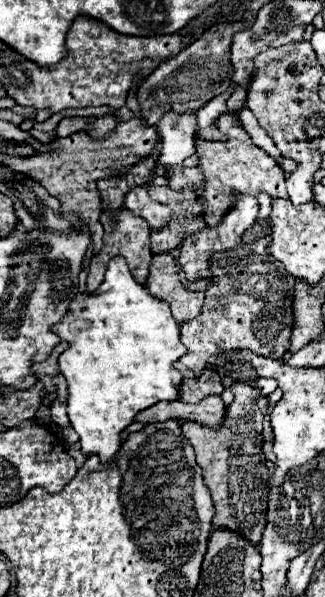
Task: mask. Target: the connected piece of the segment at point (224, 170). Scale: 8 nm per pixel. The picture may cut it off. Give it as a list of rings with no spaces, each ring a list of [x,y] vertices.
[[[223,114],[219,116],[217,124],[219,130],[225,132],[227,140],[223,142],[209,142],[209,140],[199,140],[195,136],[195,148],[197,148],[197,158],[199,158],[199,170],[203,172],[203,188],[193,188],[193,192],[199,196],[199,200],[203,202],[203,210],[205,210],[205,222],[209,226],[219,224],[221,216],[227,212],[227,208],[231,206],[231,194],[233,192],[247,192],[251,196],[257,196],[259,192],[267,192],[273,198],[287,198],[287,190],[285,190],[285,172],[281,170],[281,166],[277,166],[277,162],[259,146],[253,144],[251,136],[247,134],[247,130],[243,128],[239,116],[235,114]]]

